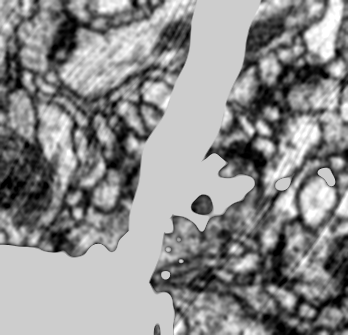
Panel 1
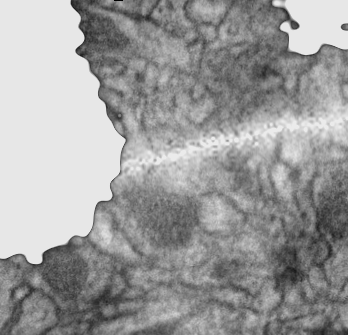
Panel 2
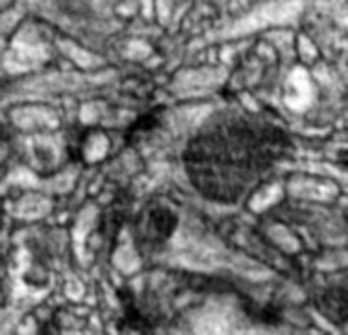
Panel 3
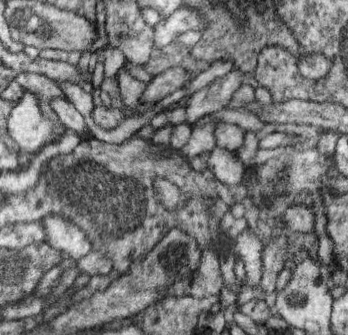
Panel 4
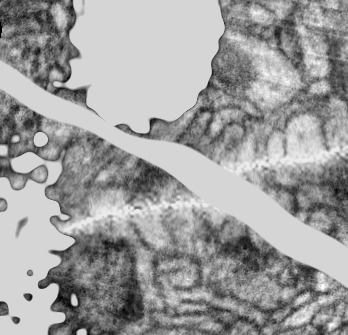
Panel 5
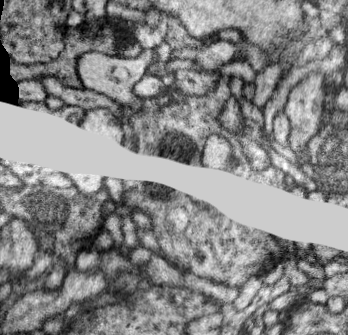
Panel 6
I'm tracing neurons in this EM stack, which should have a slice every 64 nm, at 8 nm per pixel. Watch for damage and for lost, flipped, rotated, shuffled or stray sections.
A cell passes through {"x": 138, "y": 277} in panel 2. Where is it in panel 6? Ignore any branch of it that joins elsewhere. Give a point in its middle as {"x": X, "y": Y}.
{"x": 129, "y": 233}

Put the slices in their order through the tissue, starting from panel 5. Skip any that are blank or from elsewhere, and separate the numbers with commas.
5, 1, 6, 2, 4, 3

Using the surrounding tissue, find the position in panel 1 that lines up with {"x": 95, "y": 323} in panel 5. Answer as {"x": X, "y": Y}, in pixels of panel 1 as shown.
{"x": 314, "y": 293}

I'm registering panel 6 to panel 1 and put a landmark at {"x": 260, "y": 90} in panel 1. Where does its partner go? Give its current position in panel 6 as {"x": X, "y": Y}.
{"x": 152, "y": 40}

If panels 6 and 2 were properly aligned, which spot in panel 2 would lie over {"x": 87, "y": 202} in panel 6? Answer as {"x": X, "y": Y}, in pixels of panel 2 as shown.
{"x": 102, "y": 260}

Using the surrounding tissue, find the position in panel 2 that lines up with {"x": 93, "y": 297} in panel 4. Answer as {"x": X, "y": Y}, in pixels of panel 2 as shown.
{"x": 146, "y": 302}

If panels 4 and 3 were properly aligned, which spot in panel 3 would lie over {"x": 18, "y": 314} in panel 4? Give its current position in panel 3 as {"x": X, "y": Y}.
{"x": 326, "y": 269}

